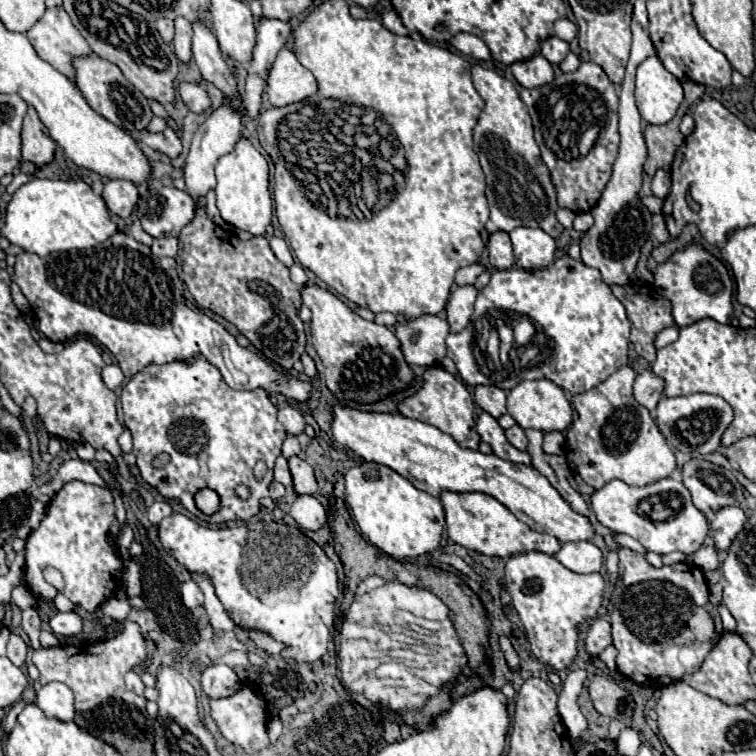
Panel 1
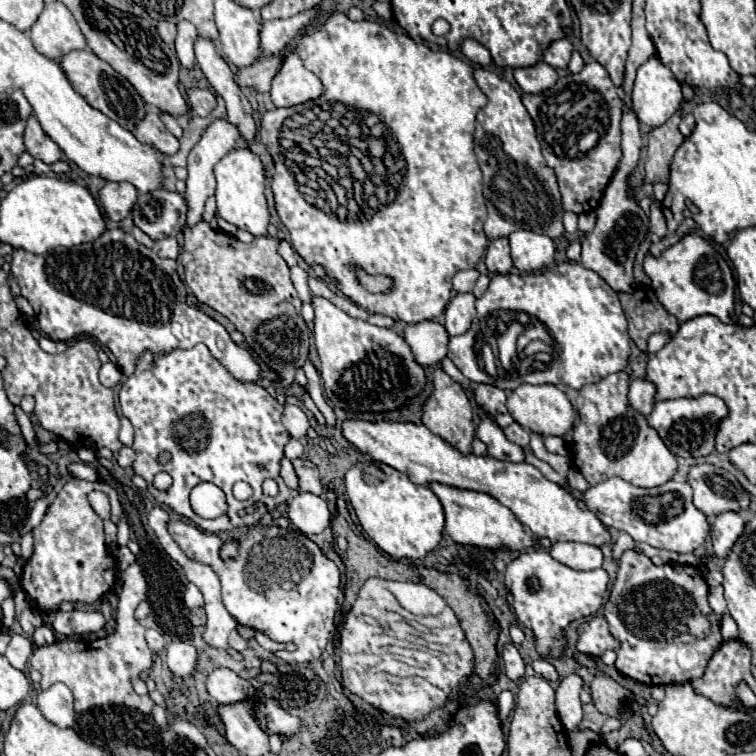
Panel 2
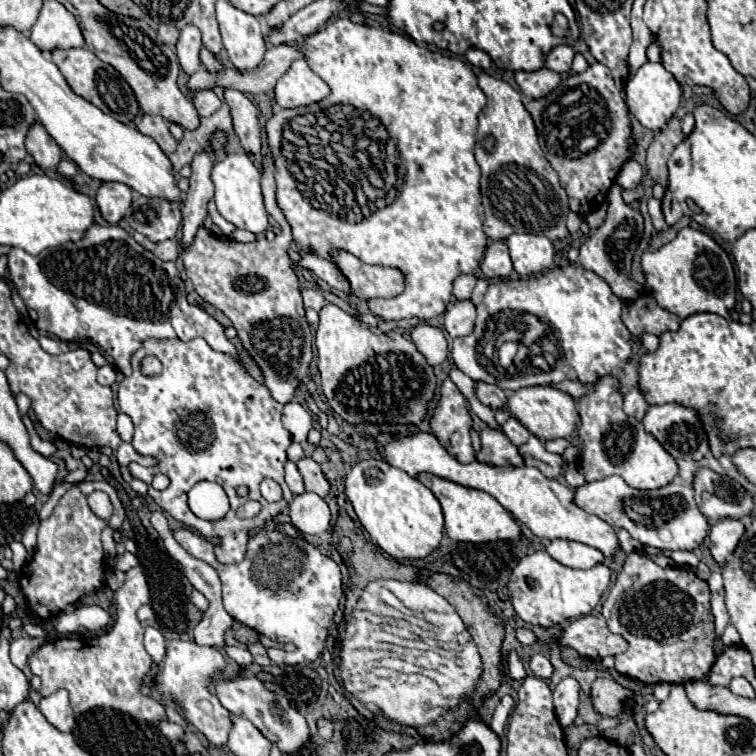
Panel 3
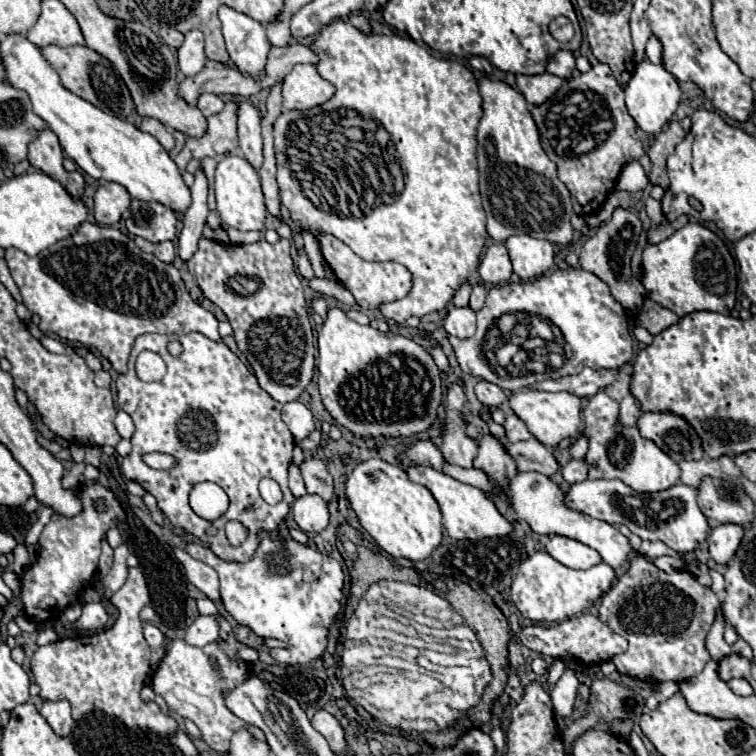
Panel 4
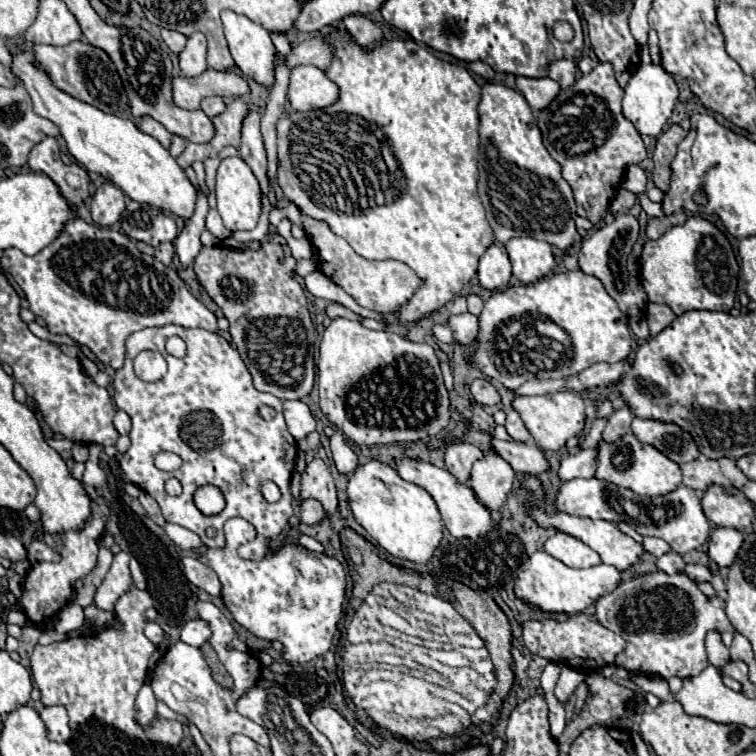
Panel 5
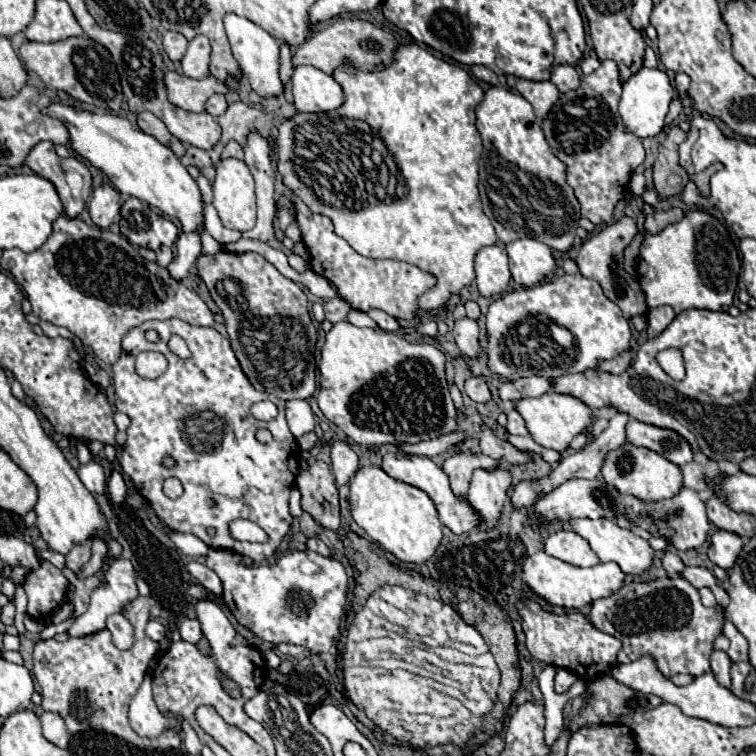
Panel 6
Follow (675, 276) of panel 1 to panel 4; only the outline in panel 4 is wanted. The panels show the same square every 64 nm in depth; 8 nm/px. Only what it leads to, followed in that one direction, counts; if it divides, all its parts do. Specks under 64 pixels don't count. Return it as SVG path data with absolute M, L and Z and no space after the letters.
M688 222L670 238L648 244L642 254L642 284L648 298L660 306L686 316L696 310L730 314L736 302L736 262L726 244L706 226Z

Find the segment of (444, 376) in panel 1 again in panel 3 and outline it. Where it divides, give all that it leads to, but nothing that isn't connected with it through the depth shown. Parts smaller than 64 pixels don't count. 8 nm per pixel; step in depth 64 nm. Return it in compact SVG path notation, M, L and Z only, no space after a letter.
M450 378L444 380L440 392L442 398L438 408L434 410L430 426L452 458L456 458L462 464L470 464L476 452L470 442L472 418L468 414L466 398Z

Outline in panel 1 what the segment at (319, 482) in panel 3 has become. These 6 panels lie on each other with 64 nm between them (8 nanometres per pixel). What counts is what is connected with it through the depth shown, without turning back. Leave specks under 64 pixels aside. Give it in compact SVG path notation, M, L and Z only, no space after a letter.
M298 456L288 458L288 464L290 464L292 478L294 478L296 494L314 494L318 490L316 478L314 478L314 468Z

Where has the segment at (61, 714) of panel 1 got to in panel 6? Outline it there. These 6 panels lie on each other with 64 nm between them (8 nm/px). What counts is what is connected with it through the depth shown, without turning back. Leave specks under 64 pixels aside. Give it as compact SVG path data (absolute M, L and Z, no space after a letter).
M44 712L40 716L40 724L42 724L42 734L48 742L52 742L58 748L68 748L68 732L64 728L64 720L60 720L60 716L56 716L54 712Z

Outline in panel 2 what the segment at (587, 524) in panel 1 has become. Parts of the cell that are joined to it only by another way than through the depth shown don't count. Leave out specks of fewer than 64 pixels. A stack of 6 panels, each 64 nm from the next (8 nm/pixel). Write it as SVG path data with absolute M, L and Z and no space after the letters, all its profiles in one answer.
M346 420L342 424L342 432L348 442L352 442L358 450L368 452L374 460L384 462L400 472L404 472L416 484L440 482L456 488L478 490L494 496L500 504L512 510L512 514L532 530L538 538L548 538L552 542L584 542L592 546L604 546L612 542L610 530L588 510L578 506L576 496L550 482L542 476L542 472L526 462L502 462L490 456L474 456L460 454L448 442L440 440L440 436L432 434L424 424L400 424L400 422L356 422Z

